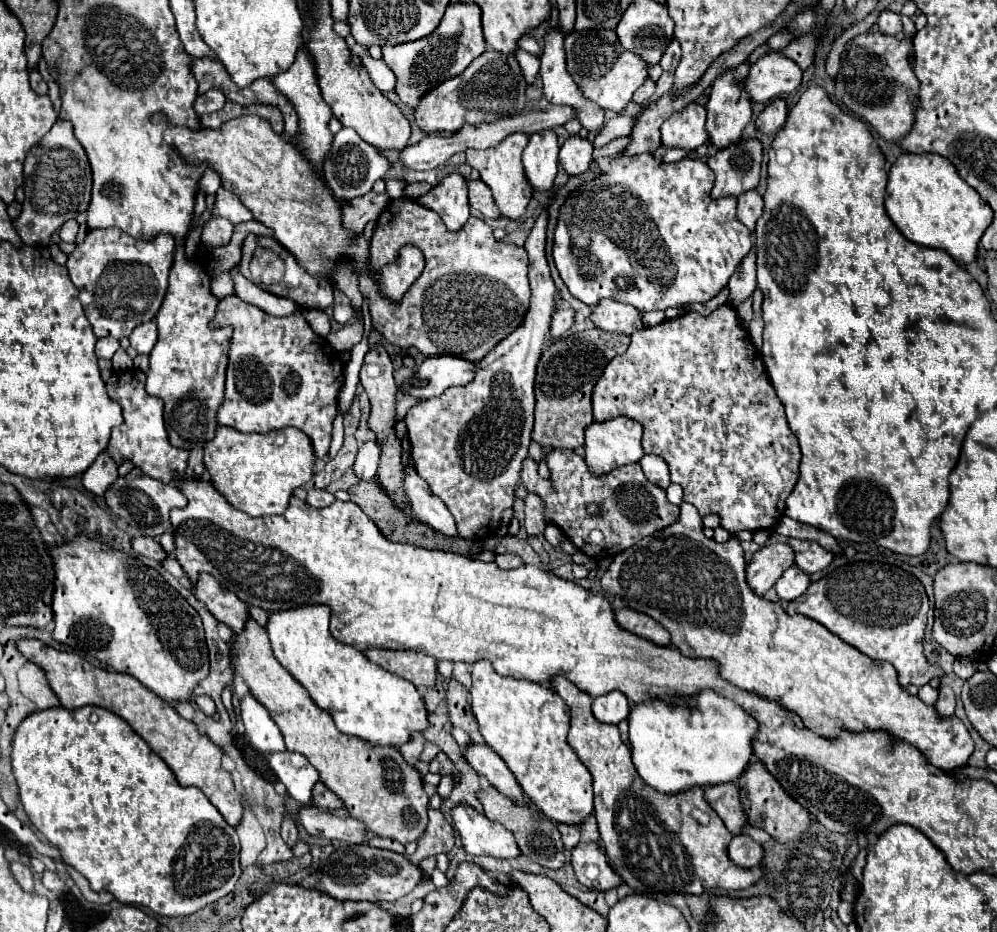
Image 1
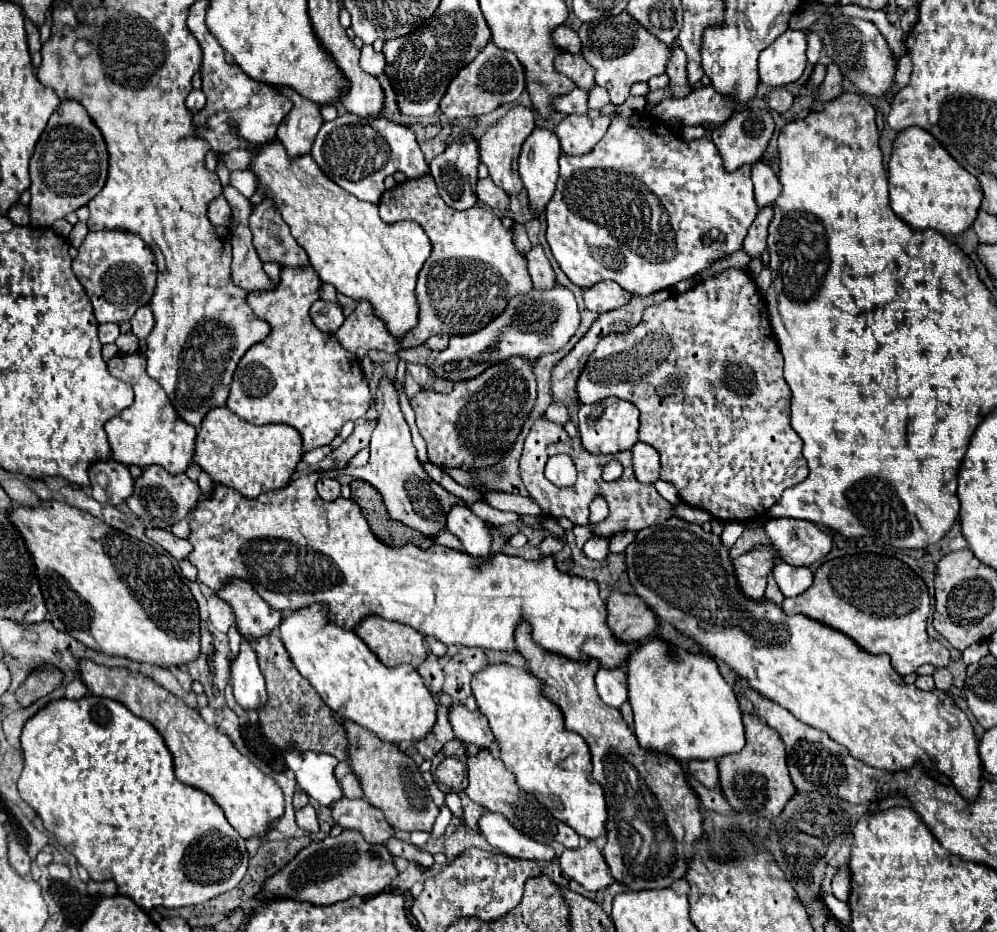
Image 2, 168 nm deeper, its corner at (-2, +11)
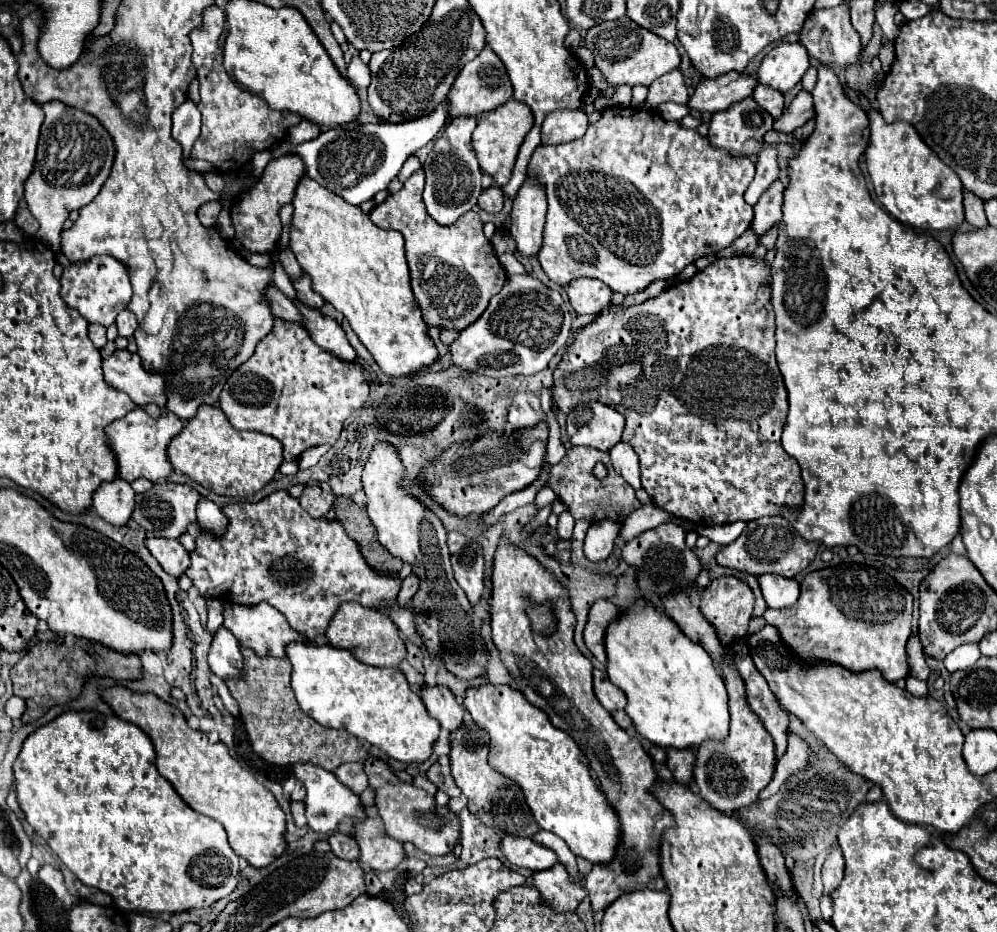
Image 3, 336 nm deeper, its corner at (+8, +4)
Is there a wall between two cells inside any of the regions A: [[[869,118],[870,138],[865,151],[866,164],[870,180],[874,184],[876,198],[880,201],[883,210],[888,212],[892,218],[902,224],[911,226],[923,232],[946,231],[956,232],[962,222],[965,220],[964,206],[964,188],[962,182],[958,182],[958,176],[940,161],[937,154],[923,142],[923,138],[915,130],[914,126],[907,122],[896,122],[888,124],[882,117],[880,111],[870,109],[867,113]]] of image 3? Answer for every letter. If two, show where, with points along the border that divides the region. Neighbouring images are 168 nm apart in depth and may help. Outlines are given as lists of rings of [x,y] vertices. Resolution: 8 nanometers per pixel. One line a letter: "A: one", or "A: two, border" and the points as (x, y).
A: one

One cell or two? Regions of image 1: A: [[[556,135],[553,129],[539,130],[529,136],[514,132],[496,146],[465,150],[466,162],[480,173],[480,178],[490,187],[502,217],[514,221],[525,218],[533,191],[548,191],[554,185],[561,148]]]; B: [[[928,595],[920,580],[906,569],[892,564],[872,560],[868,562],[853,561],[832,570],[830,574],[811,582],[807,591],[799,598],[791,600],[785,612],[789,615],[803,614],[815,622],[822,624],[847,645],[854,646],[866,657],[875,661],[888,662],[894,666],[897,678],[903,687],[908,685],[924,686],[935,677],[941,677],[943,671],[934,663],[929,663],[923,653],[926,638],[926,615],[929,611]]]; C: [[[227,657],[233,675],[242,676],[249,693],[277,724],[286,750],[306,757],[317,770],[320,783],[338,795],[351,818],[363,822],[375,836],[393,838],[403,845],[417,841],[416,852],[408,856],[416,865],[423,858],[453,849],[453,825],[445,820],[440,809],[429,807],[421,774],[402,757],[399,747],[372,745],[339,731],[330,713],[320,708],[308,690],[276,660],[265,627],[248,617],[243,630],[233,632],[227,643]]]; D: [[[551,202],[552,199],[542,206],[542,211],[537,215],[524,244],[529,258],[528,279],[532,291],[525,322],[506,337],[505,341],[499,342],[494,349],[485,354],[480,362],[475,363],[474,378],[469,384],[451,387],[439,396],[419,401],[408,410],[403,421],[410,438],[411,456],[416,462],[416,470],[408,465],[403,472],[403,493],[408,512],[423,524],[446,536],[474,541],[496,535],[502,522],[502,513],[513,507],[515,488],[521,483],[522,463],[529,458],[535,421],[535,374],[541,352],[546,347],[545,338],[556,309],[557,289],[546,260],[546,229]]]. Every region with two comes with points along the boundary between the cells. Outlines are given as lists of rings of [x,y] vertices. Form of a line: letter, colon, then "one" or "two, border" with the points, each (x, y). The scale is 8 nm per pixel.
A: two, border (528, 136), (526, 145), (522, 150), (521, 164), (533, 190)
B: one
C: two, border (429, 807), (426, 810), (428, 817), (426, 827), (419, 835), (417, 841)
D: two, border (416, 470), (429, 489), (451, 513), (457, 536)

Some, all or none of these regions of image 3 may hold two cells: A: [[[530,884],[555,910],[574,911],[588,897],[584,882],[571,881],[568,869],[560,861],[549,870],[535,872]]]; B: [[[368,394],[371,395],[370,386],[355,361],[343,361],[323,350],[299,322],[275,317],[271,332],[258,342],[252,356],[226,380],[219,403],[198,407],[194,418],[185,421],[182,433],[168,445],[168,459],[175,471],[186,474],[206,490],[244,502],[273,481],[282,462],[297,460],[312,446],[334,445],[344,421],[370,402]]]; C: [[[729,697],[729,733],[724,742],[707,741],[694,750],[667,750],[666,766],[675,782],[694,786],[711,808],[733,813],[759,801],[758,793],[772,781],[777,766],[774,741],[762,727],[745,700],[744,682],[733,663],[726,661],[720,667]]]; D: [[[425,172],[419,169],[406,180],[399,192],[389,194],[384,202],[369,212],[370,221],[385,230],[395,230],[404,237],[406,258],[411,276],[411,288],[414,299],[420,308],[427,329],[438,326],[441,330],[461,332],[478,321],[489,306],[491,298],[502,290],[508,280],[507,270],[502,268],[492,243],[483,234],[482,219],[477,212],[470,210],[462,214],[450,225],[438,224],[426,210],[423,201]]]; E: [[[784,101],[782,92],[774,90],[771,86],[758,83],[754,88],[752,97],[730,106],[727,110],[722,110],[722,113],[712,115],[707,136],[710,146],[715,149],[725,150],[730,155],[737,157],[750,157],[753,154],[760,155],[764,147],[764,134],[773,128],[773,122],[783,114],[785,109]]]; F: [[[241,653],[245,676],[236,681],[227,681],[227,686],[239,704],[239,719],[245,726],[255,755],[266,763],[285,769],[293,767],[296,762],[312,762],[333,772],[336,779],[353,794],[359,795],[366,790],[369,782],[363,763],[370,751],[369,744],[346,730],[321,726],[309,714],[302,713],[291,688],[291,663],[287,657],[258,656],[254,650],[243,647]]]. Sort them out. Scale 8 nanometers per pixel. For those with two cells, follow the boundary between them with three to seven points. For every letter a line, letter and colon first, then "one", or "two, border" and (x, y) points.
A: one
B: two, border (218, 404), (234, 427), (240, 430), (260, 431), (275, 437), (282, 446), (284, 461)
C: two, border (697, 751), (695, 753), (695, 765), (692, 775), (694, 785)
D: one
E: two, border (750, 97), (763, 109), (775, 120)
F: two, border (362, 763), (342, 763), (332, 771)

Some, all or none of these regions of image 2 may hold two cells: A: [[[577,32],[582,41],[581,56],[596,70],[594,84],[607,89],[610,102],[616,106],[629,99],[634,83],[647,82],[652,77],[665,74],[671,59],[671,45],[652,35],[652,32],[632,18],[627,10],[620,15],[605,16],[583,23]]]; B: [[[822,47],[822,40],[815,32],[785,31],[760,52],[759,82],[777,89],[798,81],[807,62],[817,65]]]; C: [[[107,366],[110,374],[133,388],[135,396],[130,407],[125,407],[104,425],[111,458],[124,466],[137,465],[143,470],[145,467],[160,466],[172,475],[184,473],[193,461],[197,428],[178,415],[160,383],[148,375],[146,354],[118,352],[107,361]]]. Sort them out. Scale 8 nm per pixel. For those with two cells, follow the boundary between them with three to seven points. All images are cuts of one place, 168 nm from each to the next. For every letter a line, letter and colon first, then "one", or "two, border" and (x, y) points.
A: one
B: two, border (807, 32), (806, 47), (807, 61)
C: one

